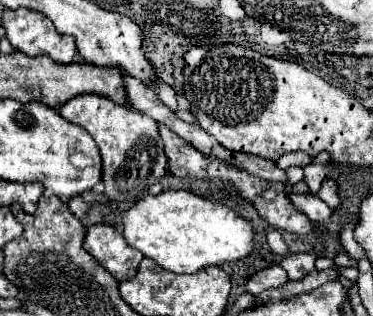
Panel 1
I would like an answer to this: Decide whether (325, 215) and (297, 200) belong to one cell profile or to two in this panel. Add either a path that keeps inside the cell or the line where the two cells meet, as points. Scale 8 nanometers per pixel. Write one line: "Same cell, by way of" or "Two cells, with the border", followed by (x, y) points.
Same cell, by way of (323, 210)

